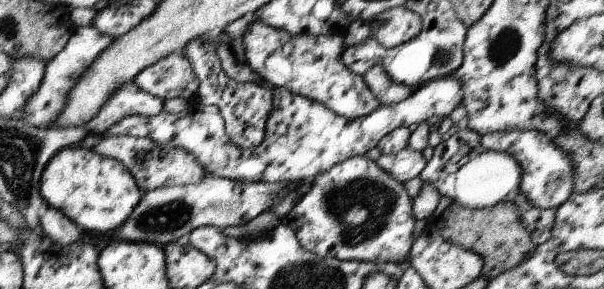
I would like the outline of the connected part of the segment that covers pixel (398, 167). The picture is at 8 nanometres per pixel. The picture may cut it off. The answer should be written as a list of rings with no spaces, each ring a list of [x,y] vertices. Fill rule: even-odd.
[[[409,148],[399,151],[397,154],[381,154],[374,161],[381,170],[403,184],[411,178],[419,176],[423,167],[427,164],[422,152]]]

